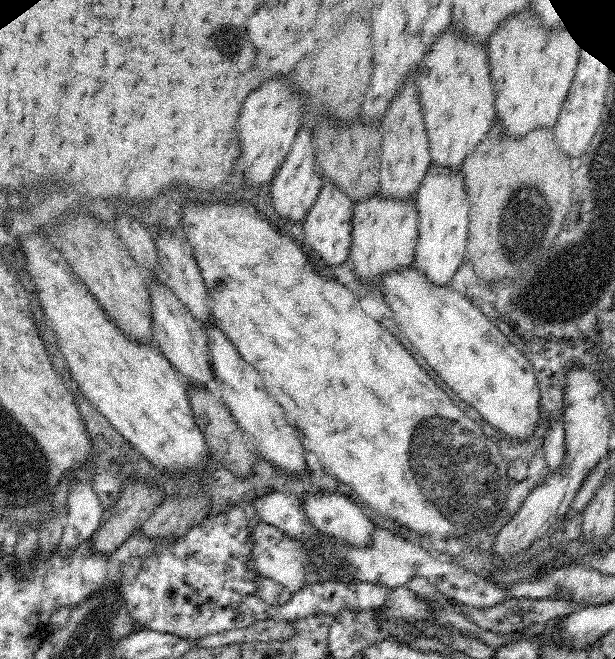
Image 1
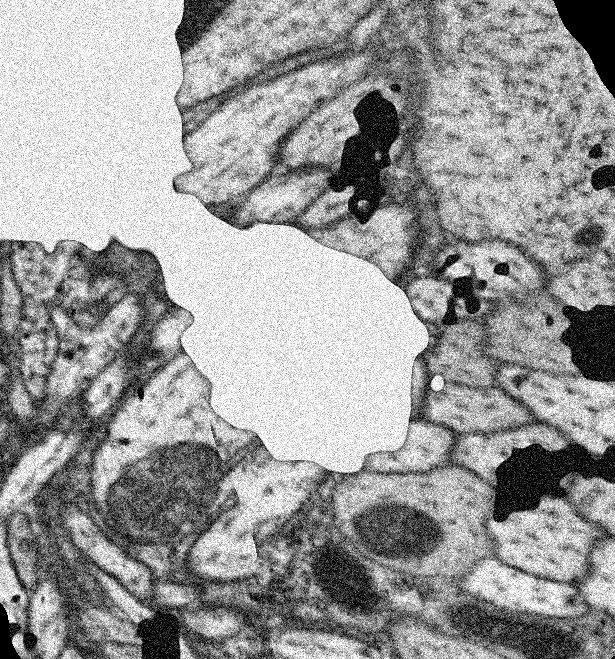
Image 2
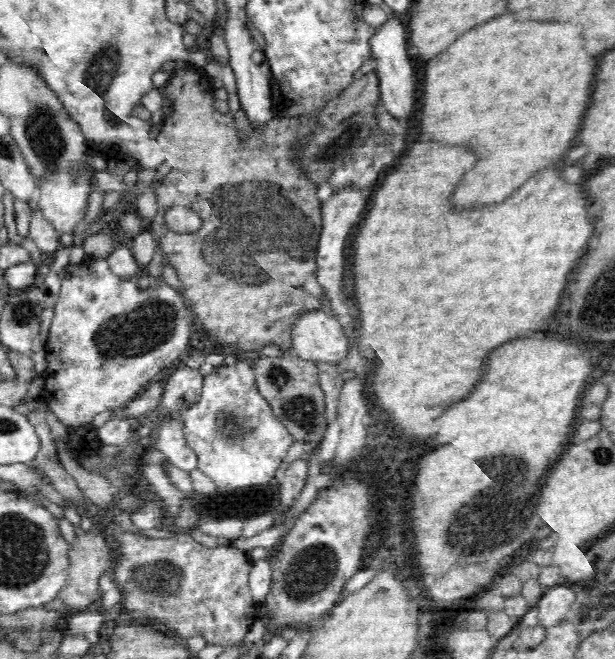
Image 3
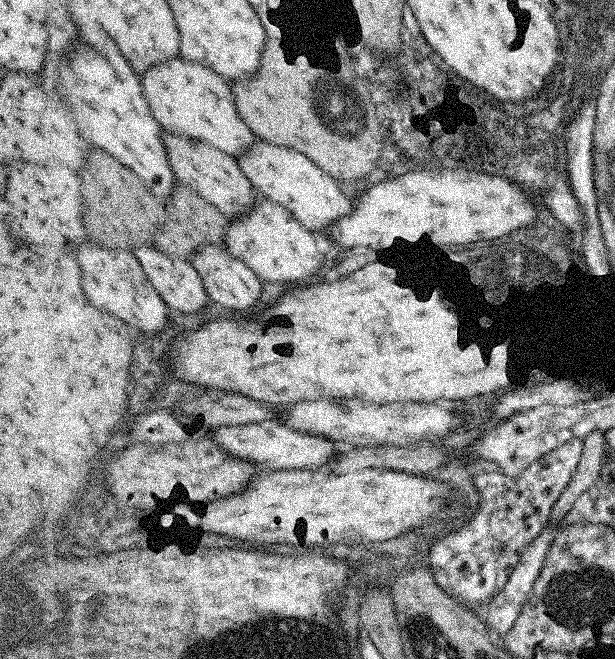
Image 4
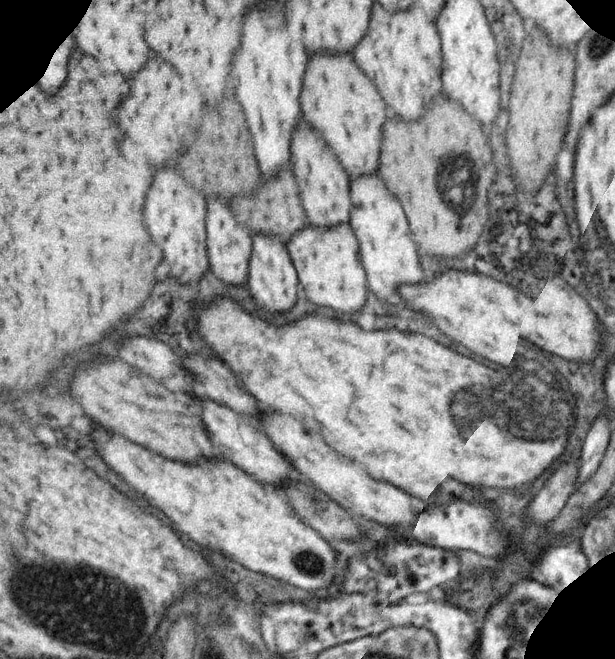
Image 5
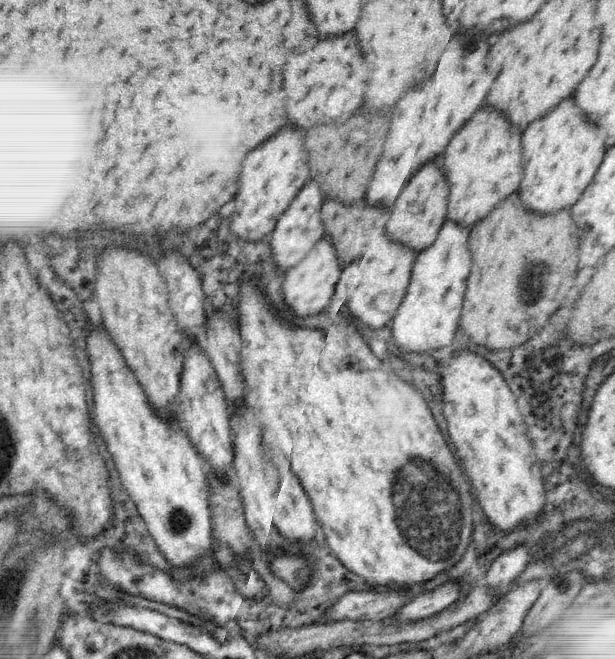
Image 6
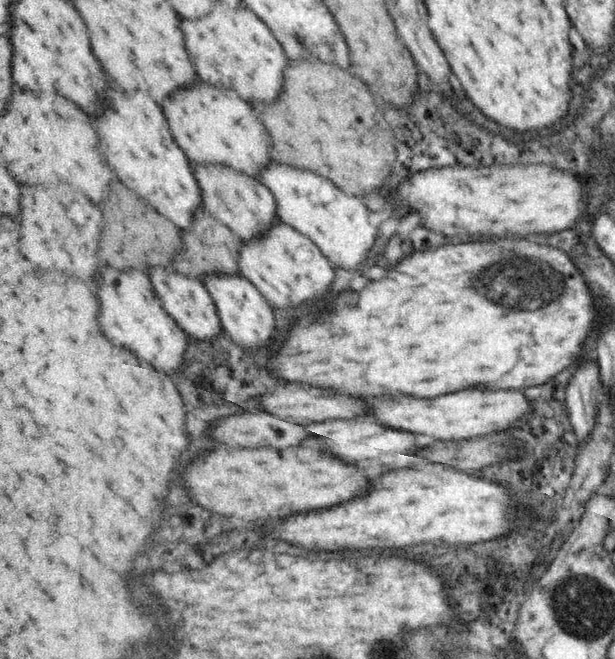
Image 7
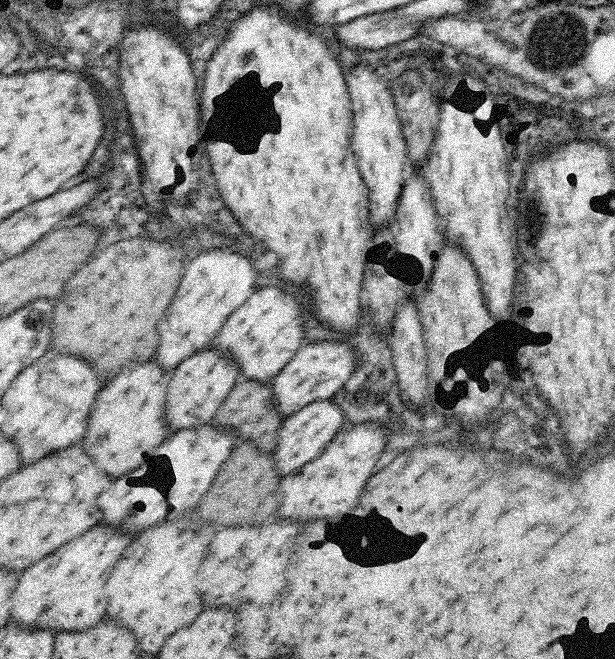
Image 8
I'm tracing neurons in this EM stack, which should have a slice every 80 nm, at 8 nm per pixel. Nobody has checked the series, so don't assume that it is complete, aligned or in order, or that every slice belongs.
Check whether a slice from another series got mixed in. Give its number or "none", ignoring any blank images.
3

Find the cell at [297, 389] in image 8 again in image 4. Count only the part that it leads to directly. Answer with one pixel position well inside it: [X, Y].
[229, 281]

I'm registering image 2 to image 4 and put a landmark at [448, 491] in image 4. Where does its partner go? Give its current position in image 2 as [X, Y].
[115, 274]

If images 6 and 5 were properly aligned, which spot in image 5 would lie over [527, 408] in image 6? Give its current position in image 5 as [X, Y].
[527, 289]

